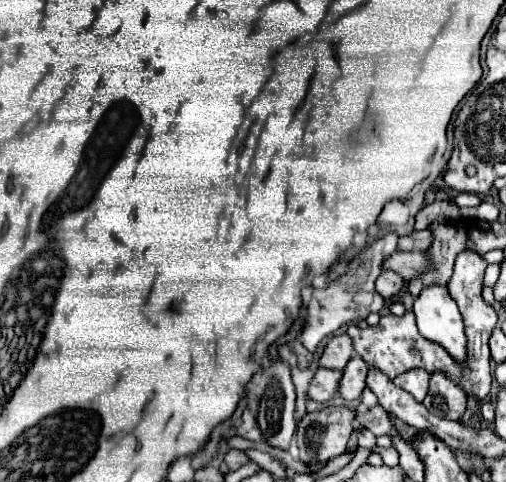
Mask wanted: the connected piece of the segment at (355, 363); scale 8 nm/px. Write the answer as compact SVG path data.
M358 354L352 356L338 382L338 396L344 400L358 400L366 386L366 374L368 374L368 364Z

